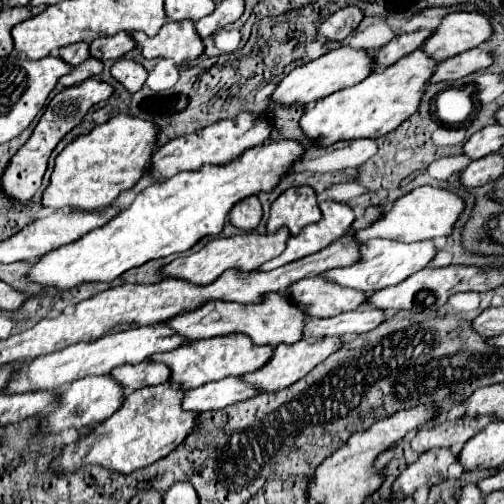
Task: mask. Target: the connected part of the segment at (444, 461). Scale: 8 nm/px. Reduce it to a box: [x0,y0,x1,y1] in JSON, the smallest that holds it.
[392,448,456,500]

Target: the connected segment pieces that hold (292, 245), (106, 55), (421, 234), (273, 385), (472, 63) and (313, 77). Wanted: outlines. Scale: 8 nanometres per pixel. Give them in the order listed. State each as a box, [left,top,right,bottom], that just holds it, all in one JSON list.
[[258,200,354,272],[90,32,136,60],[354,186,464,244],[240,338,342,392],[428,48,492,84],[270,46,372,106]]

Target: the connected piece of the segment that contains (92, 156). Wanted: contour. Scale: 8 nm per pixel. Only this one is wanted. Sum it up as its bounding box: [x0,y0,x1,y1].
[42,116,156,212]

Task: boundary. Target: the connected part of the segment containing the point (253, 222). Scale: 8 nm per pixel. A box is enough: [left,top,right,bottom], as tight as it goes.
[228,196,262,232]

